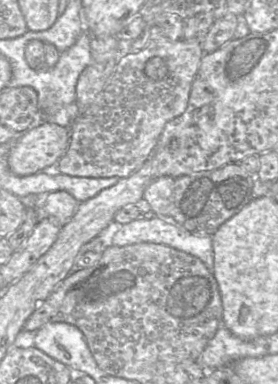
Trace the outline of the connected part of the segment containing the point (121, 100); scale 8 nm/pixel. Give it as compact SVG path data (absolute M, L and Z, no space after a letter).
M156 25L149 27L150 39L148 44L142 50L136 53L129 53L118 61L113 73L106 81L103 90L96 97L95 101L91 104L85 113L79 113L79 116L71 125L71 134L68 148L56 164L56 168L60 171L60 173L75 177L118 177L120 179L128 177L134 171L136 171L154 152L166 123L181 115L187 108L192 82L196 76L201 58L204 54L200 42L197 38L173 41L164 36L164 32L160 27Z

